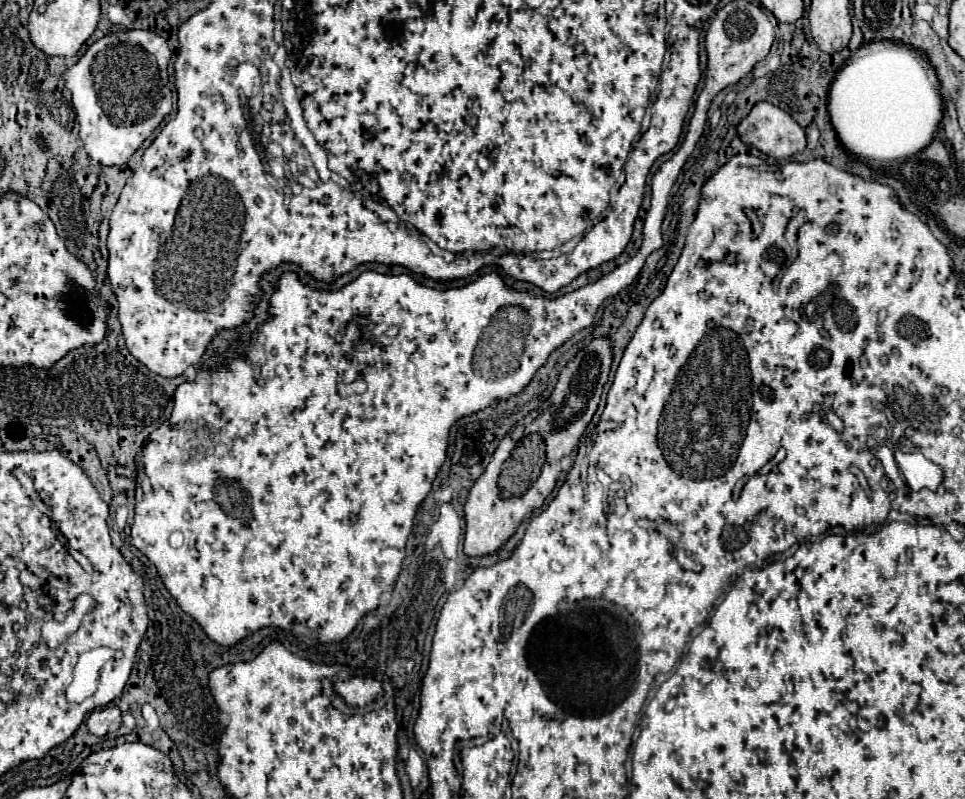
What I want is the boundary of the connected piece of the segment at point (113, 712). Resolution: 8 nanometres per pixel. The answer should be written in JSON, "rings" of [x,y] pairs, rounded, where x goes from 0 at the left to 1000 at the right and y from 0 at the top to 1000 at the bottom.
{"rings":[[[110,884],[106,889],[97,889],[89,901],[89,909],[99,921],[110,921],[114,916],[120,916],[126,906],[126,894],[120,884]]]}

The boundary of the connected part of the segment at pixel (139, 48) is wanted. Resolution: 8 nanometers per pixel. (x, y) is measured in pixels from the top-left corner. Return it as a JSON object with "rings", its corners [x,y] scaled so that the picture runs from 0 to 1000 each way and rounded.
{"rings":[[[155,38],[116,40],[99,50],[66,93],[83,153],[83,175],[91,195],[106,208],[126,208],[178,138],[174,110],[176,60]]]}

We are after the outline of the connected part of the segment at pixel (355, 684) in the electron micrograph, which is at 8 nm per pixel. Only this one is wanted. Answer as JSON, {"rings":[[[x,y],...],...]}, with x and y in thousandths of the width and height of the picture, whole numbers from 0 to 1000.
{"rings":[[[365,849],[348,856],[348,869],[359,874],[361,884],[377,884],[392,871],[398,871],[394,854],[390,854],[388,849]]]}

